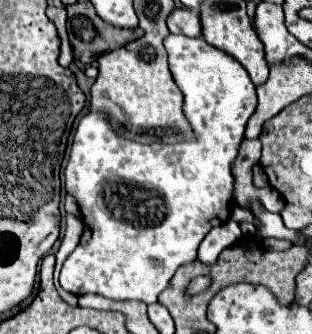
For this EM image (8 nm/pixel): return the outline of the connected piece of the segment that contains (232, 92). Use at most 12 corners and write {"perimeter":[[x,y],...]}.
{"perimeter":[[165,48],[195,138],[81,118],[61,288],[157,302],[229,220],[257,106],[235,58]]}

